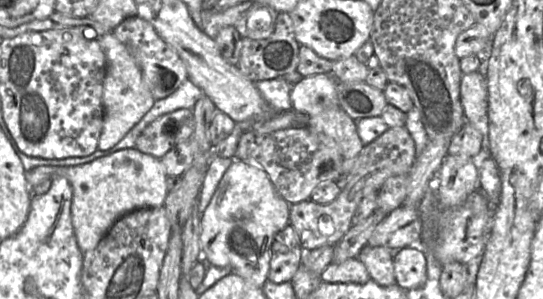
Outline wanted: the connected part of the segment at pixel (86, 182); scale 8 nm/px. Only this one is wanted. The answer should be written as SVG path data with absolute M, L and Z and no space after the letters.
M135 148L77 166L39 166L26 172L29 187L57 177L66 178L72 187L71 217L77 244L83 253L97 247L113 224L123 215L141 208L164 206L168 191L167 173L160 159Z

